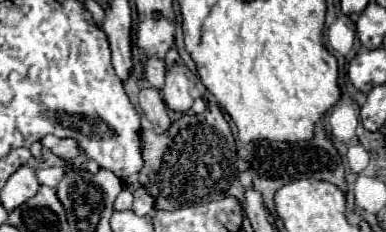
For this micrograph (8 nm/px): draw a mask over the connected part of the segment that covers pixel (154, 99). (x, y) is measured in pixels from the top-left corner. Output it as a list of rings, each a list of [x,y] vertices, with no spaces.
[[[144,87],[138,93],[138,101],[140,101],[140,107],[146,113],[146,117],[152,121],[154,131],[166,131],[170,117],[168,117],[168,111],[166,111],[160,91],[154,87]]]

